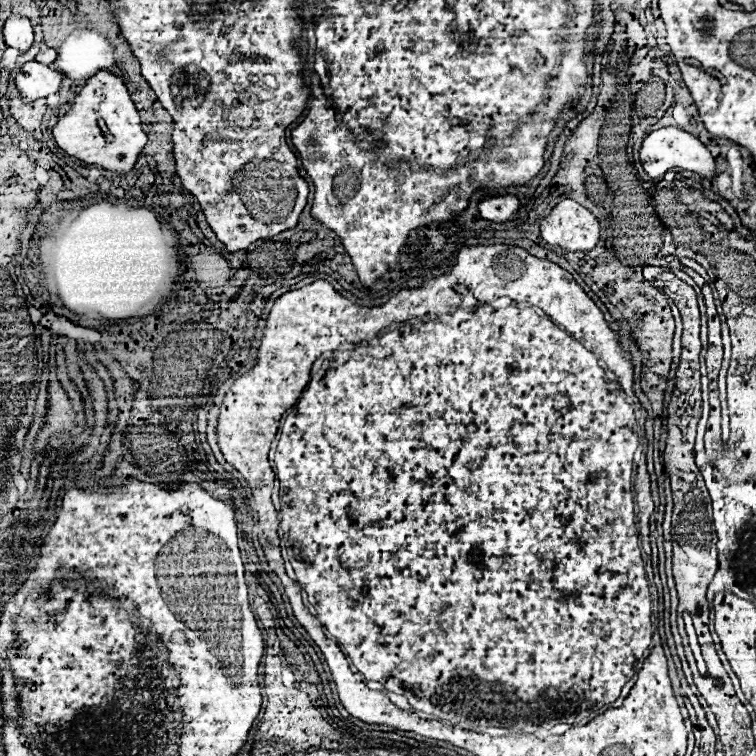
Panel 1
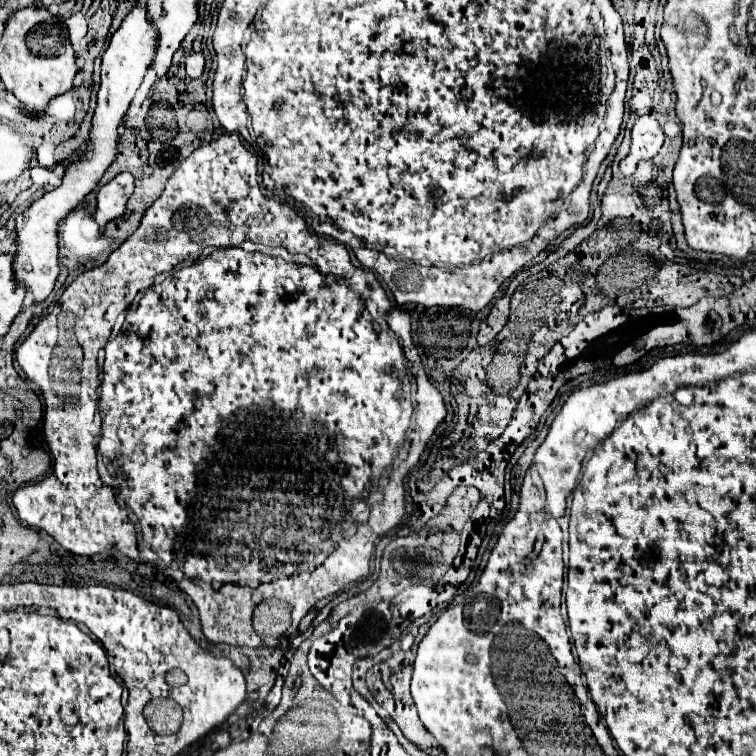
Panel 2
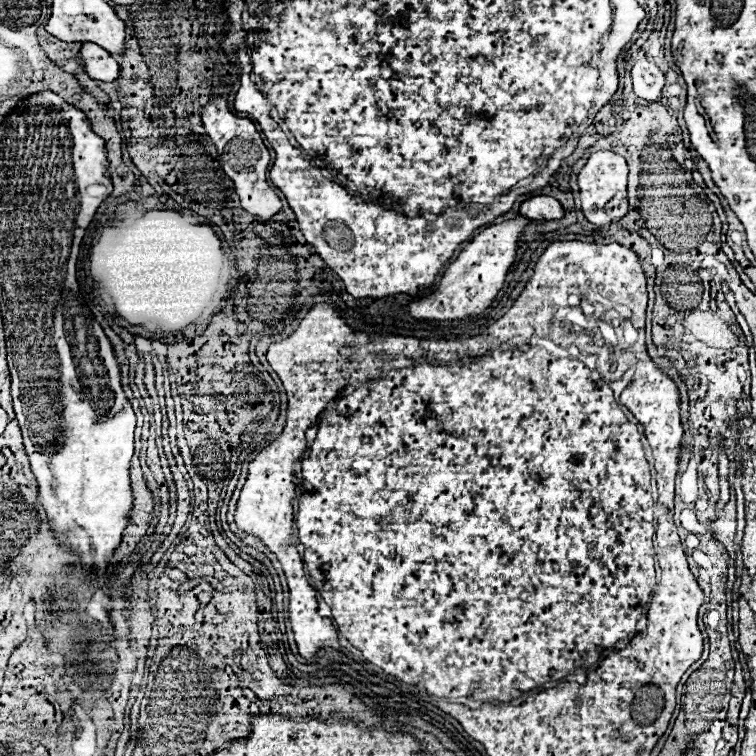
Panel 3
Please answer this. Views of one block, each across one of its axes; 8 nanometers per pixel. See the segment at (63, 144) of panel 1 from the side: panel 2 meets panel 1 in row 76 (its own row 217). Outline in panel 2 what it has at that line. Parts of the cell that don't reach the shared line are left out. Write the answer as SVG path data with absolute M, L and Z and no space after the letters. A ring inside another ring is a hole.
M128 172L118 174L112 182L108 182L98 190L98 204L92 218L98 222L100 232L104 232L104 226L110 220L116 220L124 214L132 190L134 190L134 178Z

